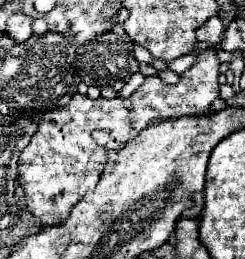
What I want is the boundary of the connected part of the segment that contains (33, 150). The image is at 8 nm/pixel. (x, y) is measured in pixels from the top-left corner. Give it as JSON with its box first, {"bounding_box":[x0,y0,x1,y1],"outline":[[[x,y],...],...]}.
{"bounding_box":[17,48,219,226],"outline":[[[209,48],[199,54],[197,62],[181,74],[181,82],[173,86],[165,84],[159,76],[147,76],[147,80],[125,100],[91,100],[77,92],[69,104],[45,114],[17,164],[29,212],[33,212],[43,226],[61,224],[67,220],[73,204],[89,188],[95,188],[109,150],[121,150],[153,122],[205,114],[211,102],[219,98],[219,66],[217,52]]]}

